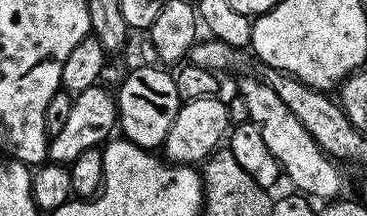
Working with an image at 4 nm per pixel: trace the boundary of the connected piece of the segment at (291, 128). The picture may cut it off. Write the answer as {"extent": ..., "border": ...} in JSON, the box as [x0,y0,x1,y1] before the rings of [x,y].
{"extent":[237,76,343,198],"border":[[[258,76],[246,77],[242,78],[244,81],[237,89],[238,96],[243,97],[248,108],[250,124],[256,125],[261,131],[261,139],[265,139],[265,147],[273,151],[286,180],[288,177],[295,184],[292,186],[308,198],[338,198],[342,194],[339,192],[343,189],[343,177],[339,174],[340,166],[323,153],[319,144],[313,139],[313,135],[309,135],[309,131],[305,131],[305,127],[297,123],[297,115],[293,115],[293,111],[289,111],[289,107],[285,107],[285,103],[277,99],[277,91],[273,91],[273,87],[266,85]]]}

